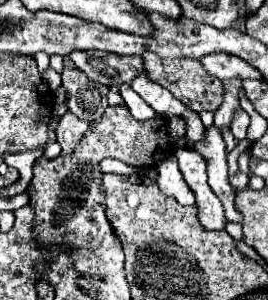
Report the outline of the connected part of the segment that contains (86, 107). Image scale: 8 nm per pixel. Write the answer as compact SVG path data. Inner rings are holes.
M65 66L61 72L61 84L65 88L65 104L55 106L55 116L63 118L69 112L77 114L81 120L95 122L103 116L107 102L109 106L125 104L121 94L115 88L107 88L103 84L91 82L79 68ZM109 92L109 94L107 94Z

